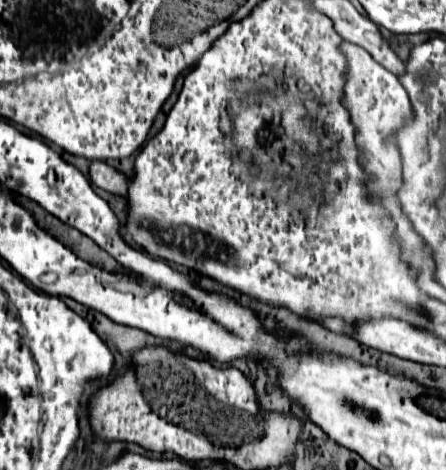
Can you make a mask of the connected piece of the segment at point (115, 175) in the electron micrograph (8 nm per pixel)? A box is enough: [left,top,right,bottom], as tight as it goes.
[89,161,131,199]

